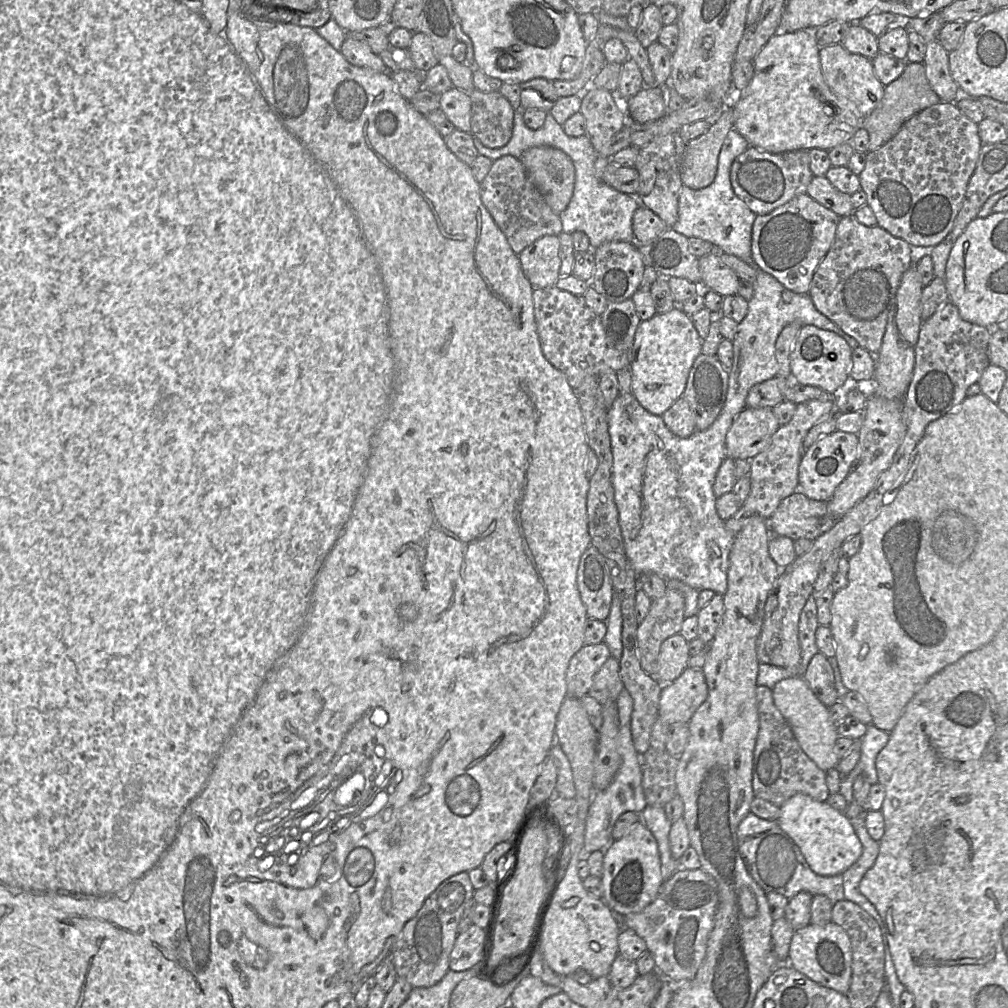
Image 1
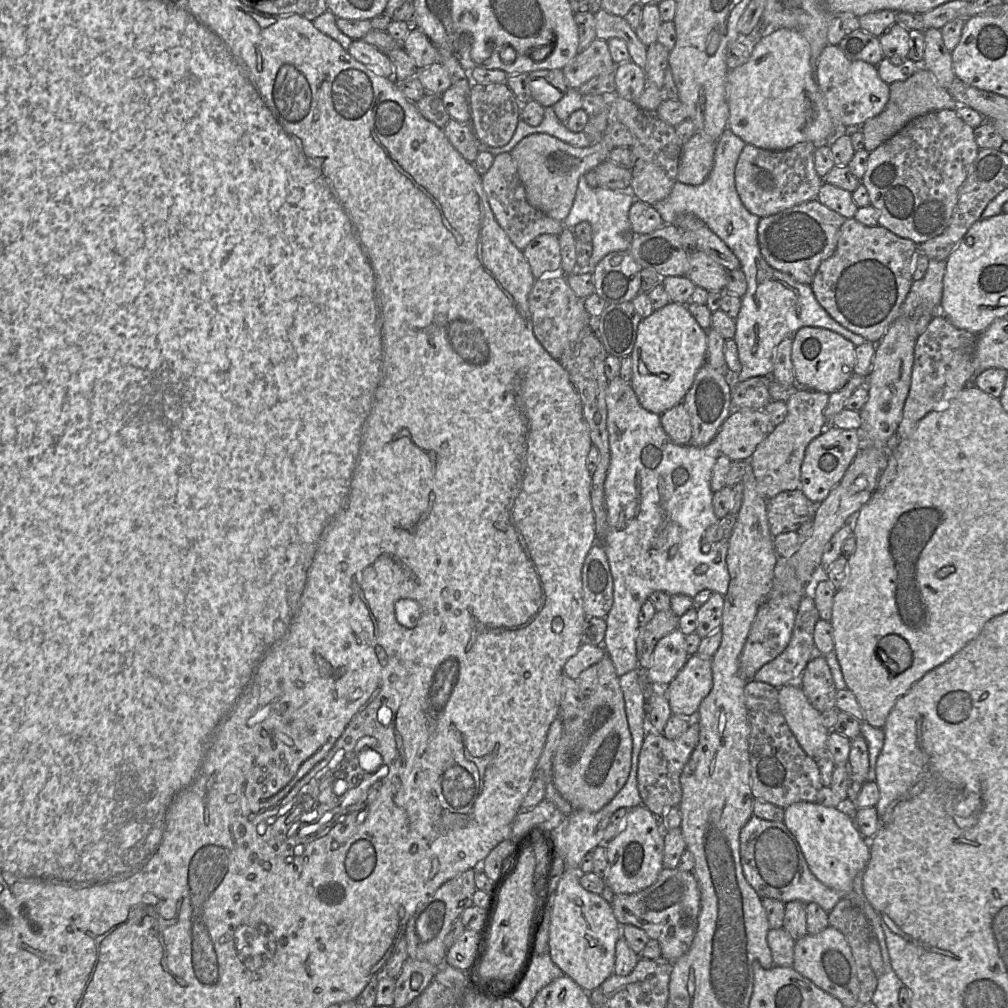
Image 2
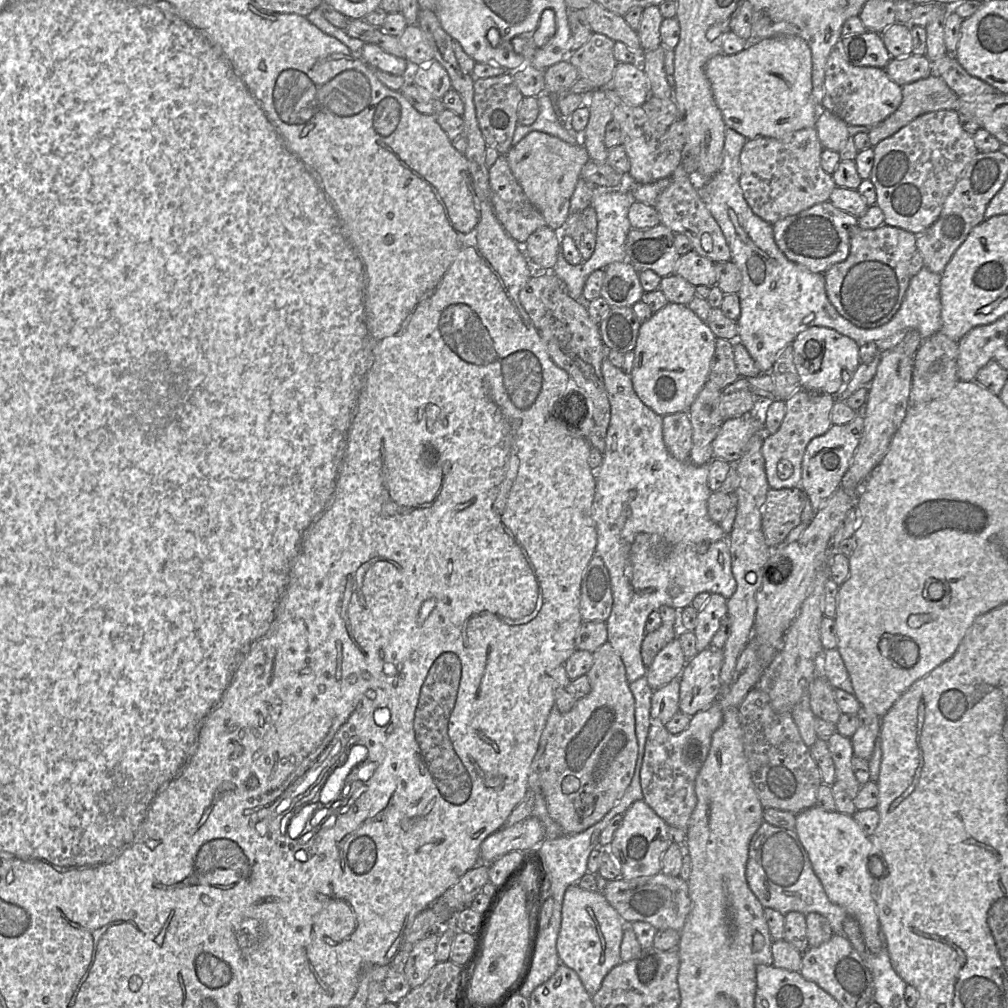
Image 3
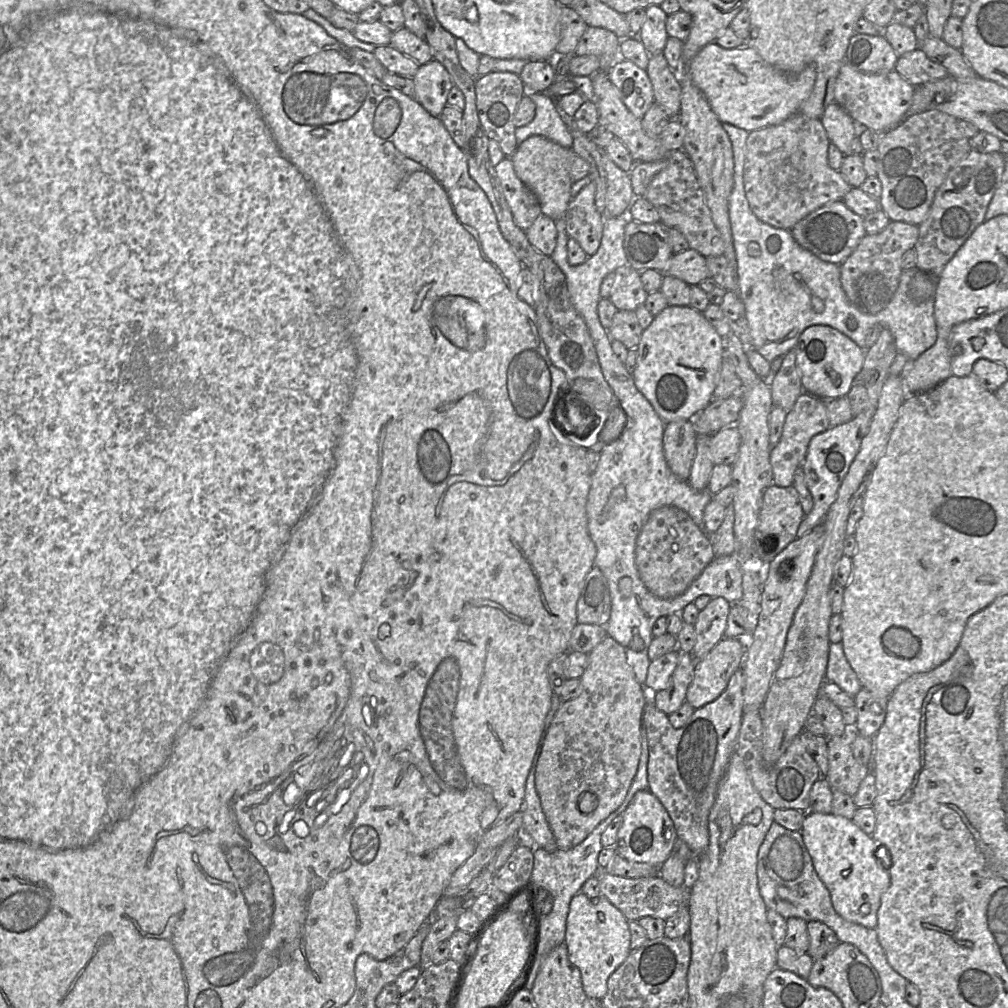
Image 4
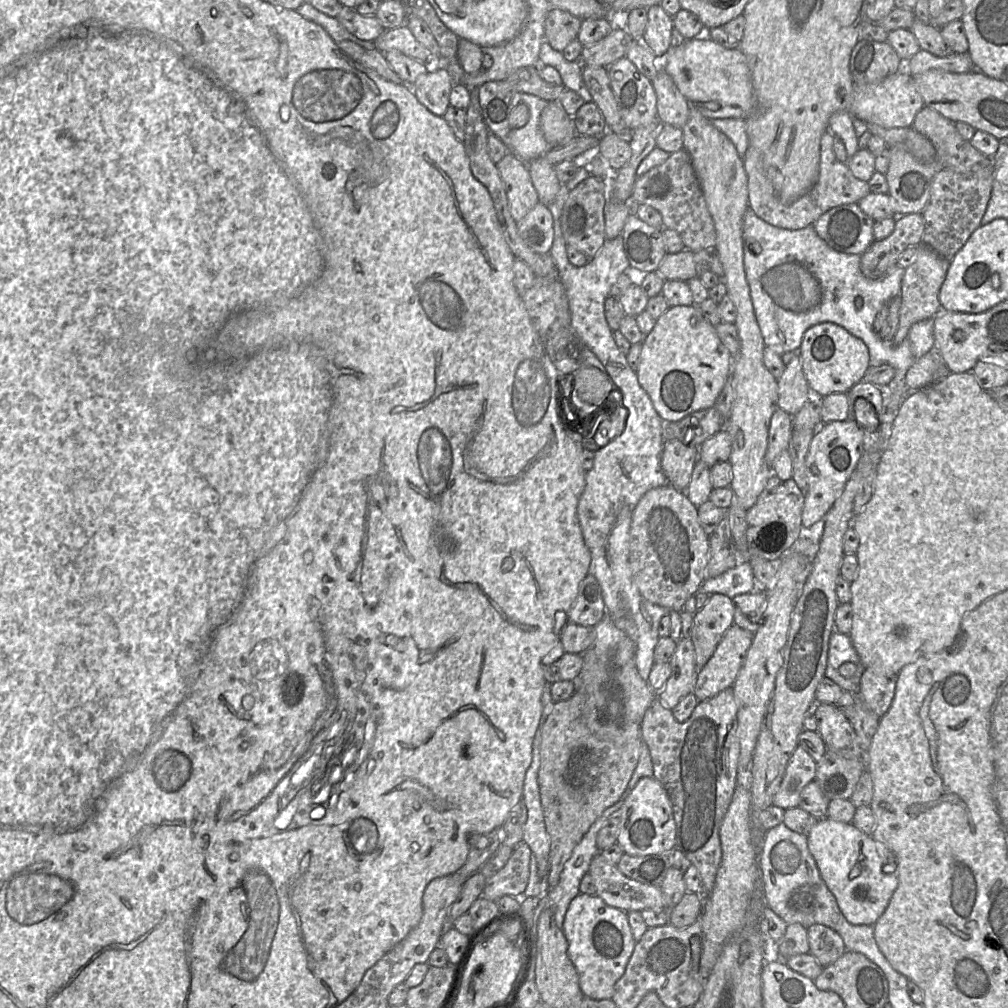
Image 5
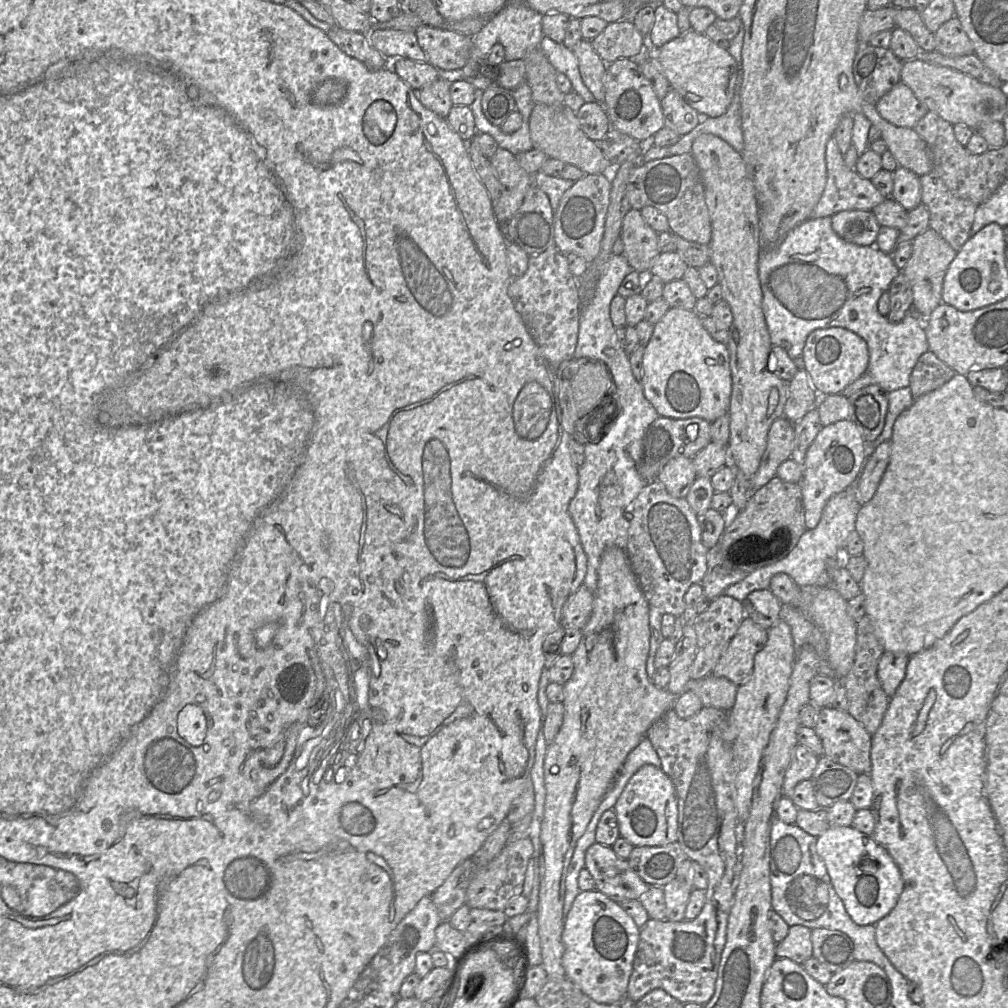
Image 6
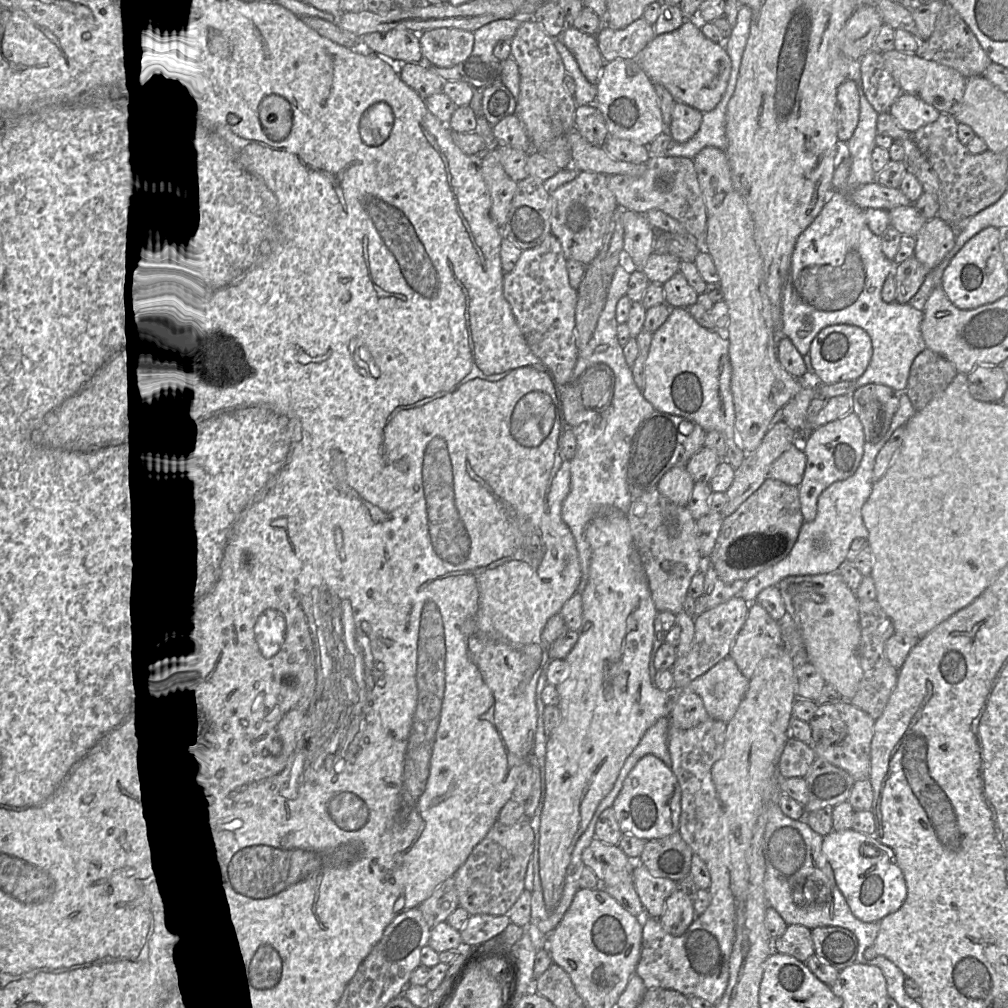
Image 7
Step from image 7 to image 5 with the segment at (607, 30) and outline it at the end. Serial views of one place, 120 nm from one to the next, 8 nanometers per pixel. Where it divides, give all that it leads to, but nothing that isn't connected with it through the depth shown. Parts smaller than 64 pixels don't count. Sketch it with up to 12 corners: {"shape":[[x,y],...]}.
{"shape":[[625,27],[584,47],[583,65],[608,67],[633,41]]}

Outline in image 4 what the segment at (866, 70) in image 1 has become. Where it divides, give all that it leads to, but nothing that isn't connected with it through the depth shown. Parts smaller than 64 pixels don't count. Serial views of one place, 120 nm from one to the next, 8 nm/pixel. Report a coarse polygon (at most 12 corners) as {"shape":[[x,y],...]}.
{"shape":[[841,65],[834,102],[868,129],[899,125],[915,86]]}

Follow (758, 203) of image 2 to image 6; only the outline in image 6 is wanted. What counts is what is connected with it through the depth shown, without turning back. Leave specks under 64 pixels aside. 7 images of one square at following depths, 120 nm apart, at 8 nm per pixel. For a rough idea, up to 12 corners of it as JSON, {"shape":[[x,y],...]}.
{"shape":[[826,144],[826,185],[809,218],[872,211],[887,198]]}

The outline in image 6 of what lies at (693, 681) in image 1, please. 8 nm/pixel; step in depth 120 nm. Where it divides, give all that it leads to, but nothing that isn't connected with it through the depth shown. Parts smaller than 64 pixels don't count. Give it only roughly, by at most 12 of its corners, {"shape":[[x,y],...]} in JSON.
{"shape":[[745,616],[711,674],[752,675],[768,629]]}

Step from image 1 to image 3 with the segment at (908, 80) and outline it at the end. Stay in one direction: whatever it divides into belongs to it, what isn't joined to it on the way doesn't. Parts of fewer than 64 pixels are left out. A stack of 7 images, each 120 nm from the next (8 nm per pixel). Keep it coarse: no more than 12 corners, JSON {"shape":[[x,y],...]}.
{"shape":[[935,72],[902,86],[897,110],[870,128],[871,147],[915,118],[957,110]]}

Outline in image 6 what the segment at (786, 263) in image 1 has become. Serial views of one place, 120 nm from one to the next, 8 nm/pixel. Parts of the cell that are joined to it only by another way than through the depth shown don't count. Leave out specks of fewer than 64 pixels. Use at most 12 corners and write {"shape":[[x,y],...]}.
{"shape":[[872,211],[831,216],[844,240],[876,246],[881,225]]}

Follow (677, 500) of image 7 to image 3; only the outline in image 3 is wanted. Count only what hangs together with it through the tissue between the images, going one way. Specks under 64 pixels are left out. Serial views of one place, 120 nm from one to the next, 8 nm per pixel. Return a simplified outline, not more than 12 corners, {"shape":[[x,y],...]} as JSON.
{"shape":[[688,412],[663,416],[669,453],[688,461],[692,425]]}

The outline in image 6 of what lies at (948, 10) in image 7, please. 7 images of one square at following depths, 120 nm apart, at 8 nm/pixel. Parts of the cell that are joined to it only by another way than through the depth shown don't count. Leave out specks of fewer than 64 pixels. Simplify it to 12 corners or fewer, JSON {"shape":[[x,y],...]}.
{"shape":[[954,16],[934,33],[935,51],[946,56],[974,54]]}

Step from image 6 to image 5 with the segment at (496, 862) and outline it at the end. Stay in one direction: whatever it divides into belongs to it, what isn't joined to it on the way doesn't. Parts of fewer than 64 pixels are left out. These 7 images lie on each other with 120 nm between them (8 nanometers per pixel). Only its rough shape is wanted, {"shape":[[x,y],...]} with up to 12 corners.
{"shape":[[520,842],[507,863],[486,879],[482,897],[523,897],[530,847]]}

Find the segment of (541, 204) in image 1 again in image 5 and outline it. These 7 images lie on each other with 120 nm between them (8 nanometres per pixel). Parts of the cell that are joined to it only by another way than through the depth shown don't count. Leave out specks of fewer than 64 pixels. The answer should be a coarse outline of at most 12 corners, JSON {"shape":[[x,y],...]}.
{"shape":[[508,152],[496,167],[511,215],[539,202],[527,163]]}

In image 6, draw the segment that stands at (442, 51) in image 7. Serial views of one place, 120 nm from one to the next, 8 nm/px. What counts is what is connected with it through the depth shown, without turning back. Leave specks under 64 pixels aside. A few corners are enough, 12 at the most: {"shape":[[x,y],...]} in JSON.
{"shape":[[422,24],[415,30],[427,62],[461,69],[472,37]]}

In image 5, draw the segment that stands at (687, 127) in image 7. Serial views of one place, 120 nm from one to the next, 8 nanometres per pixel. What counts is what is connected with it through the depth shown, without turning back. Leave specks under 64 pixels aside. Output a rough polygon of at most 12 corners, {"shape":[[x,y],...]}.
{"shape":[[661,66],[651,81],[658,121],[683,128],[690,103]]}

